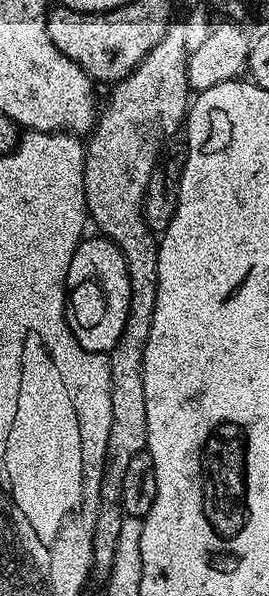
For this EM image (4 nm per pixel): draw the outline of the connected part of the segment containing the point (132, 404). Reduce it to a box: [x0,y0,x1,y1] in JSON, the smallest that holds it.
[83,30,191,580]

